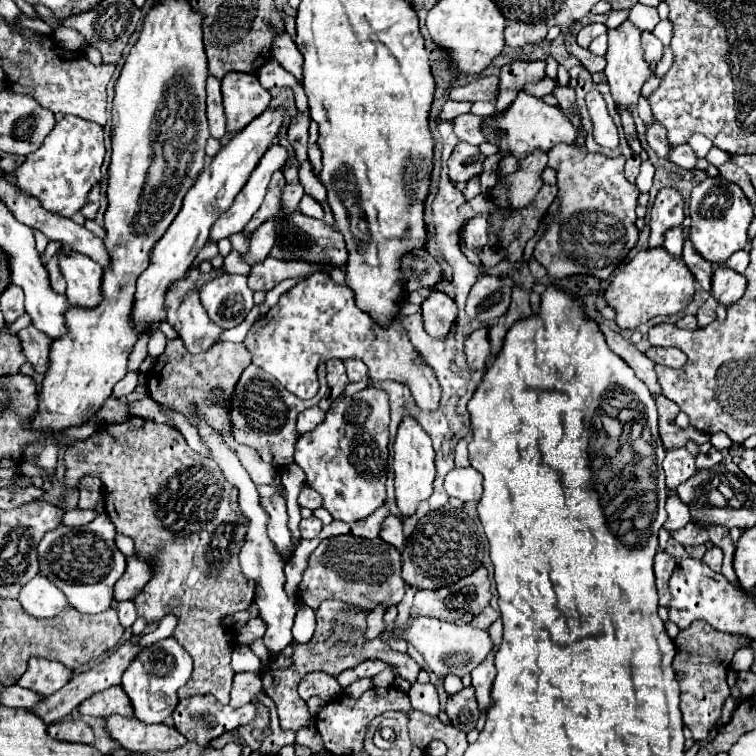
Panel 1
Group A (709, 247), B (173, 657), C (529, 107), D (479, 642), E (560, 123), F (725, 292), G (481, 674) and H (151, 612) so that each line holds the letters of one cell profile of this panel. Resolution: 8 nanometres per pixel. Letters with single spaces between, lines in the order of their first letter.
A
B
C E
D
F
G
H

